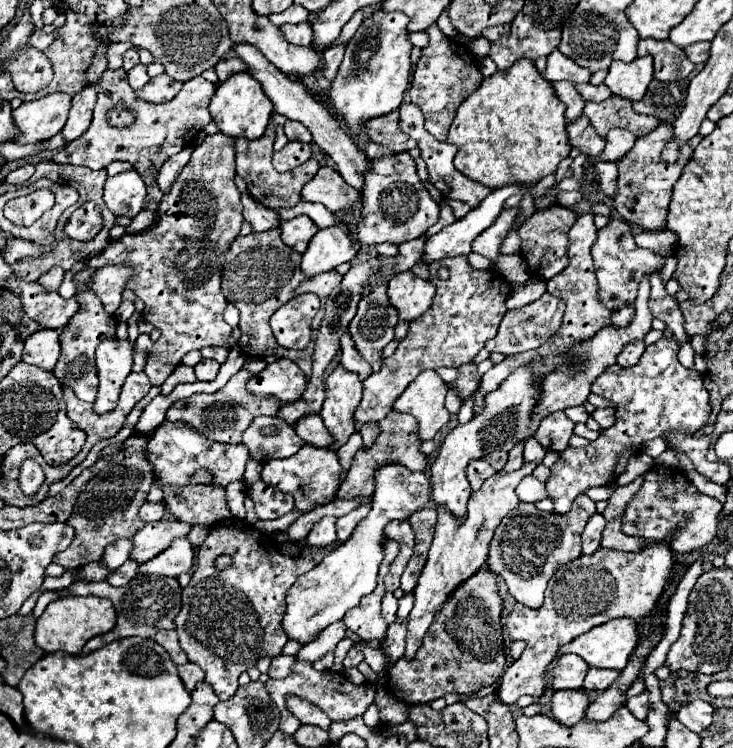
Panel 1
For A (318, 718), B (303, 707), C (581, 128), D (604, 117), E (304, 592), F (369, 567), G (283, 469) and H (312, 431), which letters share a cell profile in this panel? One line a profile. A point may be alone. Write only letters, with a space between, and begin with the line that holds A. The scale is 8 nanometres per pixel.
A B
C
D
E F
G
H

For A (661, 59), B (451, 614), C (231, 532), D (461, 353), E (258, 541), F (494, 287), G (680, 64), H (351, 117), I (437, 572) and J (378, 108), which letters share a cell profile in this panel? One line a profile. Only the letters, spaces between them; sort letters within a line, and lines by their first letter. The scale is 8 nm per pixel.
A G
B
C E
D F
H J
I

